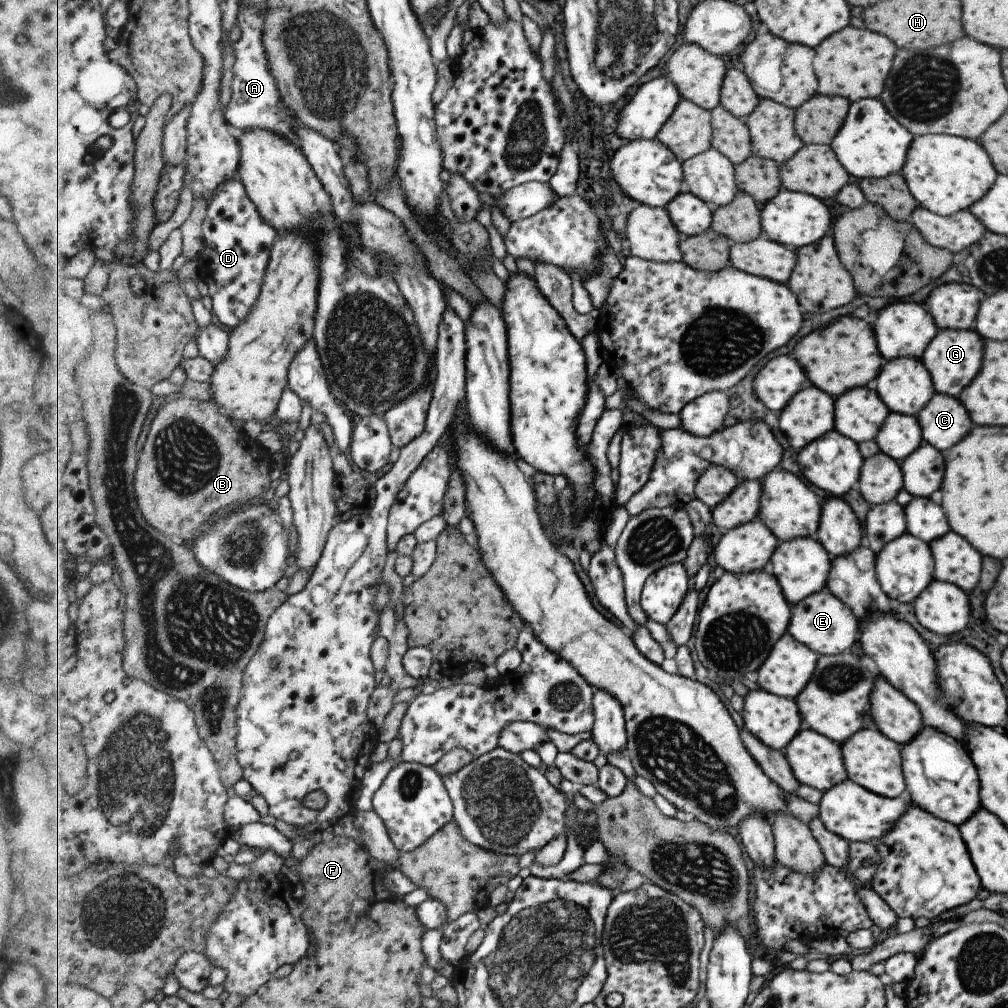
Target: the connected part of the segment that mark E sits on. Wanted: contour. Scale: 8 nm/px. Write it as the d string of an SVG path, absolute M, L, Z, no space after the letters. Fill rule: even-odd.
M825 586L821 591L814 592L793 606L788 631L799 642L811 647L819 655L838 655L857 640L858 621L851 609Z

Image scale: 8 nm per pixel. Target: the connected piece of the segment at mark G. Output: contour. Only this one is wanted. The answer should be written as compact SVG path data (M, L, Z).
M938 329L923 349L919 360L929 373L934 392L957 398L962 388L976 375L981 364L983 340L971 329Z

